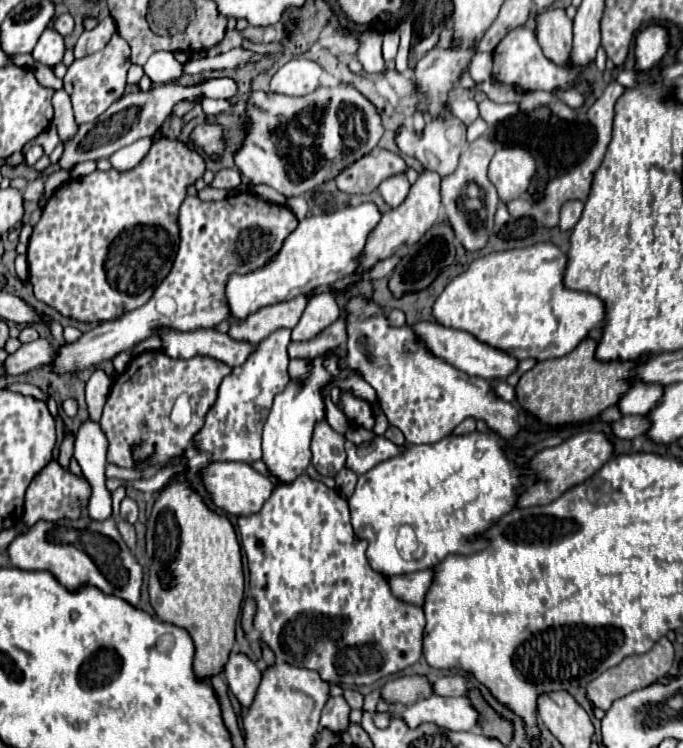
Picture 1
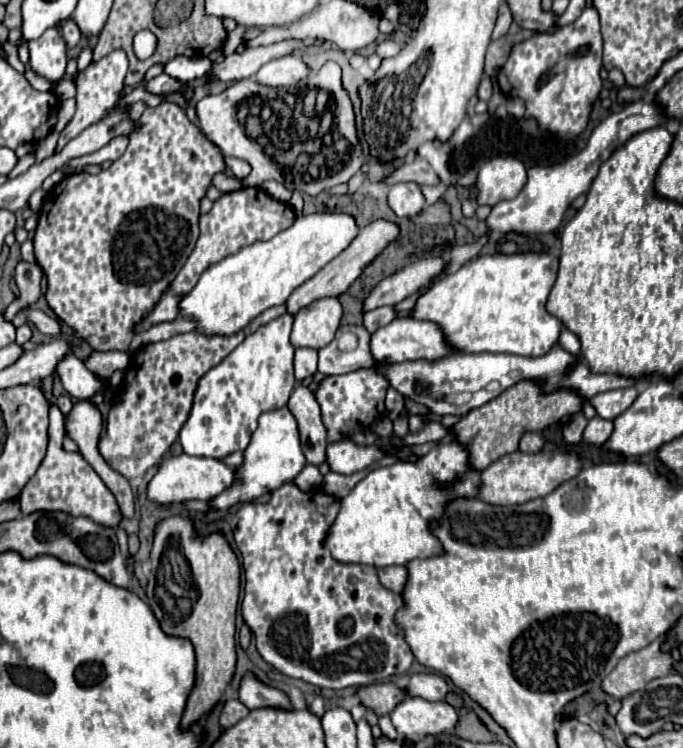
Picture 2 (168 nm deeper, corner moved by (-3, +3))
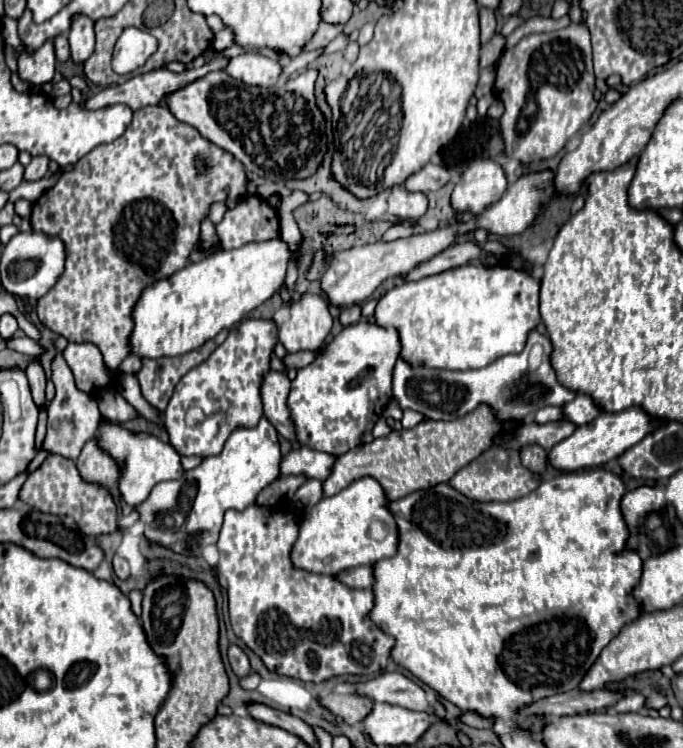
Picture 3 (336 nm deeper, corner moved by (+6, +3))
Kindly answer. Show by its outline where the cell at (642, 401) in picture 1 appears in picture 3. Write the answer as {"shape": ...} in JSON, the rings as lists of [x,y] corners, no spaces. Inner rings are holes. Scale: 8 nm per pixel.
{"shape":[[[577,393],[573,401],[563,405],[563,419],[571,421],[575,425],[585,425],[585,423],[593,421],[597,415],[599,415],[599,409],[595,407],[593,399],[583,393]]]}

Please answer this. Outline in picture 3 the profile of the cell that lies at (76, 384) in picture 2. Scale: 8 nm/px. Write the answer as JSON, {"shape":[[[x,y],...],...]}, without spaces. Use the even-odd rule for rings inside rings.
{"shape":[[[11,337],[11,339],[5,341],[5,345],[7,345],[7,349],[15,349],[15,351],[31,355],[31,357],[41,355],[41,351],[43,351],[41,345],[33,339],[29,339],[29,337]]]}

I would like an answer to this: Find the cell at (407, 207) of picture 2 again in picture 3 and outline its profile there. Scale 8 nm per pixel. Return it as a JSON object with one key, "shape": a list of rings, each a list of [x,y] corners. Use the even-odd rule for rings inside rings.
{"shape":[[[397,185],[389,191],[389,213],[401,219],[419,219],[427,211],[427,195],[411,193],[403,185]]]}

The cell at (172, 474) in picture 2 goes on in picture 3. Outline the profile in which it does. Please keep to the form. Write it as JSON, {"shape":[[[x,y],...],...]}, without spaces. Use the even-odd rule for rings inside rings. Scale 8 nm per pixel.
{"shape":[[[101,419],[99,431],[97,431],[97,445],[103,453],[111,455],[119,463],[121,477],[119,477],[117,489],[119,489],[121,497],[125,499],[125,503],[131,507],[145,501],[147,495],[151,493],[153,485],[157,485],[161,481],[169,481],[169,479],[179,479],[183,475],[179,453],[169,443],[163,443],[155,435],[135,433],[121,425],[109,423],[107,419]]]}

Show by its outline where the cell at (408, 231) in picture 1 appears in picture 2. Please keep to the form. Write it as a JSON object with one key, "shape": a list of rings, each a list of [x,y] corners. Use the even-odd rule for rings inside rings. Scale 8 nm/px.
{"shape":[[[376,219],[372,221],[370,225],[366,225],[364,229],[360,229],[358,237],[338,255],[334,257],[326,267],[322,267],[312,279],[308,279],[306,283],[302,283],[298,289],[294,289],[294,293],[288,297],[286,301],[286,311],[290,315],[296,315],[302,307],[310,305],[312,301],[316,299],[322,299],[322,297],[340,297],[342,293],[348,291],[348,287],[364,273],[364,269],[376,261],[380,257],[380,253],[392,243],[396,241],[400,235],[400,225],[394,223],[394,221],[386,221],[386,219]]]}

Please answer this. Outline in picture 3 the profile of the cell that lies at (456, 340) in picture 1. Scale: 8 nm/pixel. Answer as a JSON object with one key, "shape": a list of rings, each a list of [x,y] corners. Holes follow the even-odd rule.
{"shape":[[[359,321],[355,325],[345,327],[335,339],[327,341],[317,349],[317,357],[307,367],[299,369],[295,379],[291,381],[291,391],[287,397],[289,413],[293,417],[293,427],[297,429],[297,443],[315,451],[323,451],[329,455],[343,455],[357,445],[361,445],[361,437],[365,431],[371,431],[387,403],[391,401],[391,375],[393,365],[399,359],[401,341],[399,333],[393,327],[379,327],[375,323]]]}

